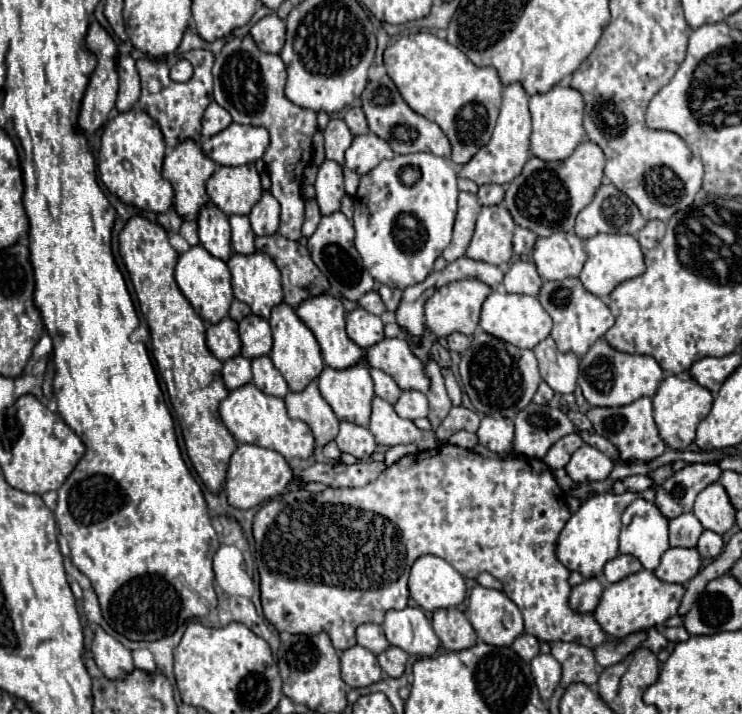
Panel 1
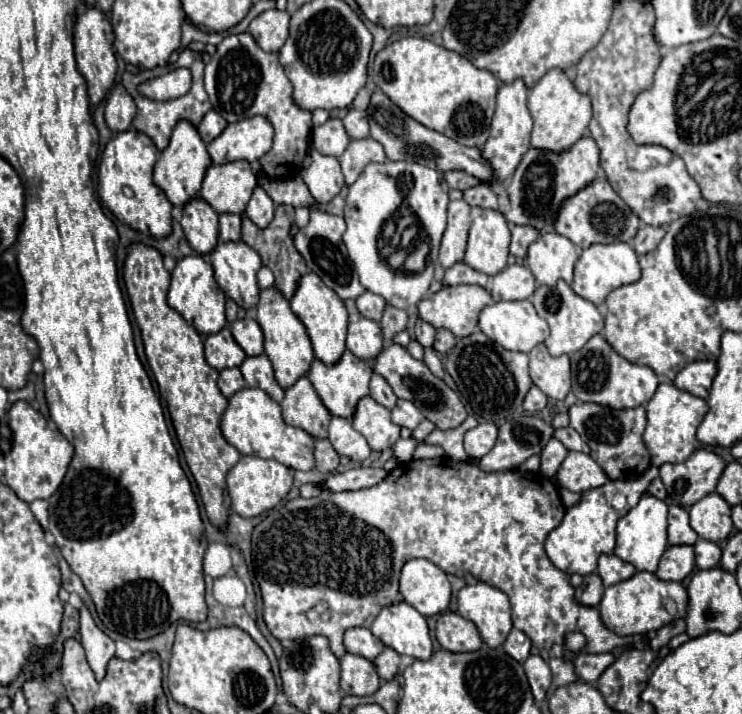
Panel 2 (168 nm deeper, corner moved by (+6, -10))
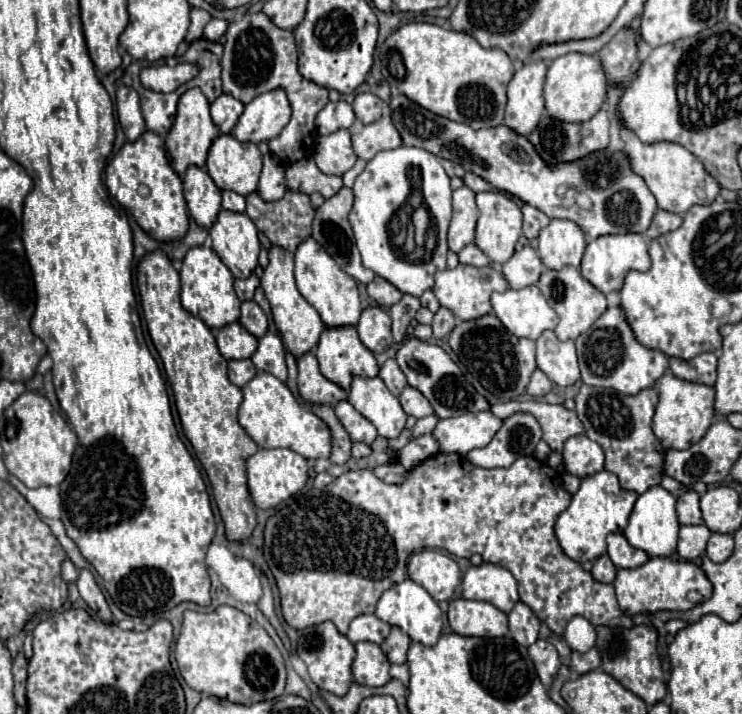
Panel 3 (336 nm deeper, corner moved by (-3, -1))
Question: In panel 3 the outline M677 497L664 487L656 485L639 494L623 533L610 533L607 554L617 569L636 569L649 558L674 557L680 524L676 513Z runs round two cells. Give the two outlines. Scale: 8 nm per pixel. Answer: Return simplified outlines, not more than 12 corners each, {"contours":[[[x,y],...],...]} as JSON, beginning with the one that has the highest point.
{"contours":[[[639,494],[623,531],[649,558],[674,557],[677,497]],[[623,533],[608,534],[607,554],[617,569],[636,569],[649,559]]]}

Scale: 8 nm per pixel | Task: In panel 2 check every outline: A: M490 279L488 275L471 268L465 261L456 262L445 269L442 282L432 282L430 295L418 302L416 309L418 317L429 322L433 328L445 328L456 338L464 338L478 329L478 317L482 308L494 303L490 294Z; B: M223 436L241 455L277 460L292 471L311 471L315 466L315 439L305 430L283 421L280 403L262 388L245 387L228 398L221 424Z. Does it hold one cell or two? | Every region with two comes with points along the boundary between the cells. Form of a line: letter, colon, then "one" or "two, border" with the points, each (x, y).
A: two, border (486, 287), (475, 283), (459, 283), (456, 285), (443, 285), (438, 290), (430, 293)
B: one

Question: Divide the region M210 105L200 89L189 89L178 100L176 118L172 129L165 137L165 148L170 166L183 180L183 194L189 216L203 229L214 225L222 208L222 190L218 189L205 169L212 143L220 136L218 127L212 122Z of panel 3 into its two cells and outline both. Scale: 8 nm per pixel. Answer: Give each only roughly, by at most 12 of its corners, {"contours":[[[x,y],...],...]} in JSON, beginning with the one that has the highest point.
{"contours":[[[202,91],[178,100],[165,137],[170,166],[181,179],[205,168],[220,136]],[[207,169],[182,180],[189,216],[209,230],[223,210],[222,190]]]}

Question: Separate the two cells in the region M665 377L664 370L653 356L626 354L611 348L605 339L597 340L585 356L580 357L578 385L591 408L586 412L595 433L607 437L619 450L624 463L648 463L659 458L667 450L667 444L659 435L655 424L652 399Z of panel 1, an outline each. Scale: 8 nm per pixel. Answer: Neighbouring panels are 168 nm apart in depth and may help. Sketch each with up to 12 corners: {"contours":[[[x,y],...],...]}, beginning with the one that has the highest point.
{"contours":[[[602,339],[580,357],[591,407],[653,399],[664,370],[653,356]],[[652,399],[586,412],[624,463],[648,463],[667,450]]]}

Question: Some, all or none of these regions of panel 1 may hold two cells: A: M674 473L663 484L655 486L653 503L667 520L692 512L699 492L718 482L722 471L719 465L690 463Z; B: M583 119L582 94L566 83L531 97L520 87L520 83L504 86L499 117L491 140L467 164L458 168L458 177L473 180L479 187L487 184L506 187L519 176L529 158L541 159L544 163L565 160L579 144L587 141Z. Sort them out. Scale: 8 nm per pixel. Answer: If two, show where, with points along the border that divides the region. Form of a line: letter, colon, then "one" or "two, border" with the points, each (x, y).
A: one
B: two, border (529, 96), (527, 107), (531, 118), (531, 130), (528, 150), (532, 156)

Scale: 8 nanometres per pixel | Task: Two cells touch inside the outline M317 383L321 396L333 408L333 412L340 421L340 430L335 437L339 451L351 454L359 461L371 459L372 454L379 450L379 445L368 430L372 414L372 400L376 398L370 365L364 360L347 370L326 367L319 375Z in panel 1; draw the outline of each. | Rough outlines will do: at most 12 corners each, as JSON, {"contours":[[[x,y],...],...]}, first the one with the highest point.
{"contours":[[[365,360],[317,383],[340,422],[369,427],[376,394]],[[340,422],[339,451],[359,461],[371,459],[379,445],[368,427]]]}

